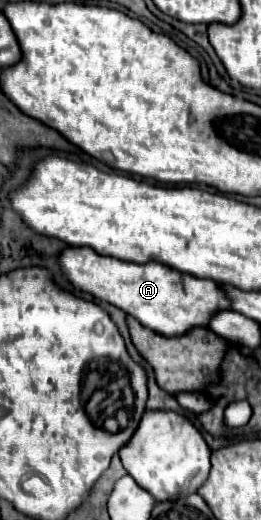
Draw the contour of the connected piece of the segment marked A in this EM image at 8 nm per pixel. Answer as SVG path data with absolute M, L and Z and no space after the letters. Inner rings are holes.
M68 246L60 252L58 264L74 288L110 302L134 316L140 324L146 324L146 328L154 328L154 332L162 332L164 336L178 336L178 332L186 332L186 328L194 328L194 324L206 326L206 320L216 310L226 310L230 304L216 282L182 274L160 262L134 264L100 256L92 248Z

